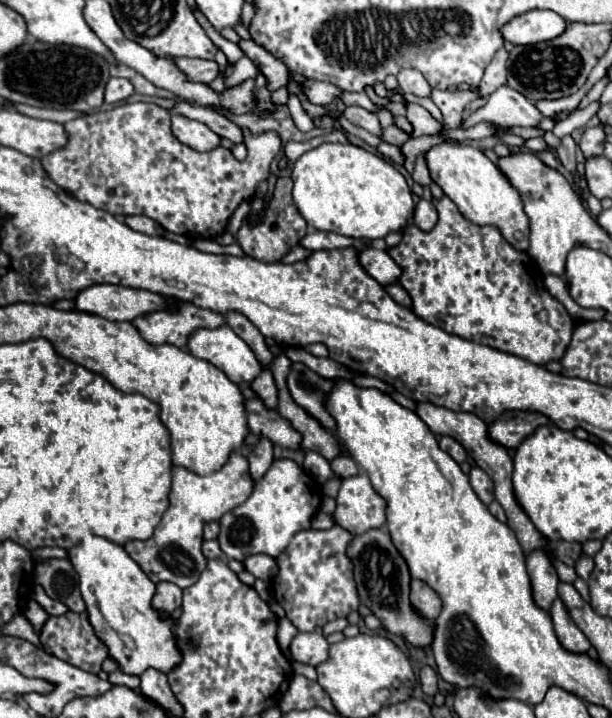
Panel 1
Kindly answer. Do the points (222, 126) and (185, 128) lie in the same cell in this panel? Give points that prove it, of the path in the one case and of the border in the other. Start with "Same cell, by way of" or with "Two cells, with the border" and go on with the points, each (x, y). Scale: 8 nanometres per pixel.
Two cells, with the border (172, 114), (178, 113), (189, 119), (201, 121), (201, 123), (205, 123), (207, 127), (210, 127), (222, 138)

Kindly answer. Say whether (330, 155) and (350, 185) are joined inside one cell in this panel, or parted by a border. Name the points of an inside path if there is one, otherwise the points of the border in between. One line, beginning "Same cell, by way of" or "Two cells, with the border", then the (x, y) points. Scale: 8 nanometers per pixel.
Same cell, by way of (334, 174)

